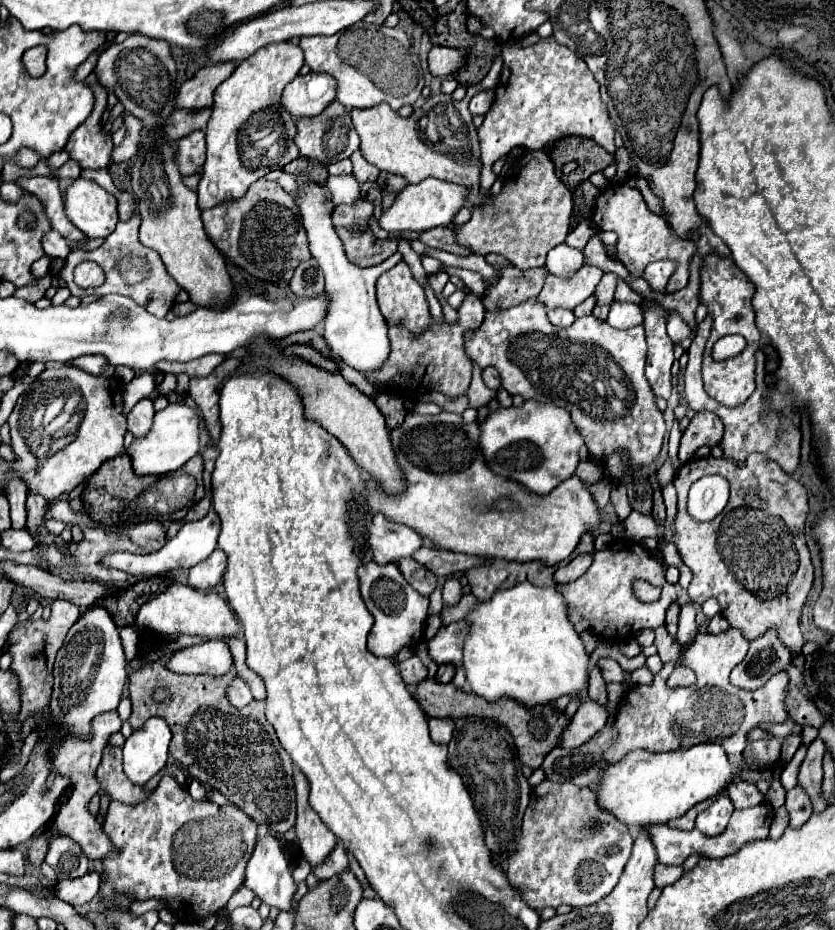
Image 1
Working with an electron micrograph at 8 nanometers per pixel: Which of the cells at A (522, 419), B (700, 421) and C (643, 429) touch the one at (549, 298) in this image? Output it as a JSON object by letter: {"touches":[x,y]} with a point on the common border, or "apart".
{"A":"apart","B":"apart","C":{"touches":[542,302]}}

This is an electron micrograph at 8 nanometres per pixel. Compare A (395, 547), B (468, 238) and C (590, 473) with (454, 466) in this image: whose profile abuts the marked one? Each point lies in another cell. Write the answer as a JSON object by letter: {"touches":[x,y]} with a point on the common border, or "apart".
{"A":{"touches":[401,523]},"B":"apart","C":{"touches":[582,479]}}

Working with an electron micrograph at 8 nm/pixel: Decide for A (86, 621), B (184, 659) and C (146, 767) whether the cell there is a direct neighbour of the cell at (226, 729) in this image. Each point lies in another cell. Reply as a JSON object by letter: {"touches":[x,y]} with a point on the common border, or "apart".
{"A":{"touches":[126,673]},"B":{"touches":[193,673]},"C":{"touches":[152,717]}}

